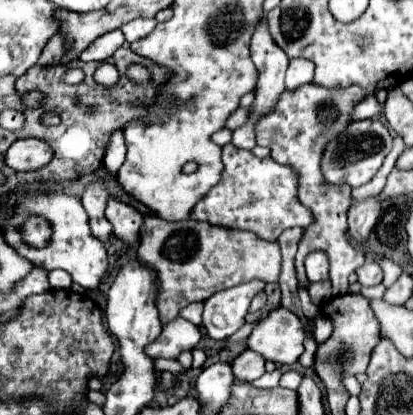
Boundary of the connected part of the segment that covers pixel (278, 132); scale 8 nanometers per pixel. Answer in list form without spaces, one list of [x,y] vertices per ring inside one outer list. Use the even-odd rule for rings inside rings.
[[[305,84],[295,92],[283,92],[275,112],[257,124],[257,144],[271,148],[271,158],[275,158],[279,164],[291,164],[299,172],[299,200],[315,216],[315,222],[305,228],[305,236],[295,257],[297,280],[305,288],[308,287],[309,281],[304,270],[305,256],[309,252],[321,250],[327,254],[331,264],[335,296],[347,294],[347,278],[359,268],[361,262],[365,262],[365,256],[347,238],[347,210],[351,204],[351,190],[349,186],[327,184],[319,170],[319,160],[325,144],[339,136],[339,132],[349,124],[351,110],[359,100],[363,100],[363,90],[359,86],[349,86],[347,90],[325,90],[315,84]]]

